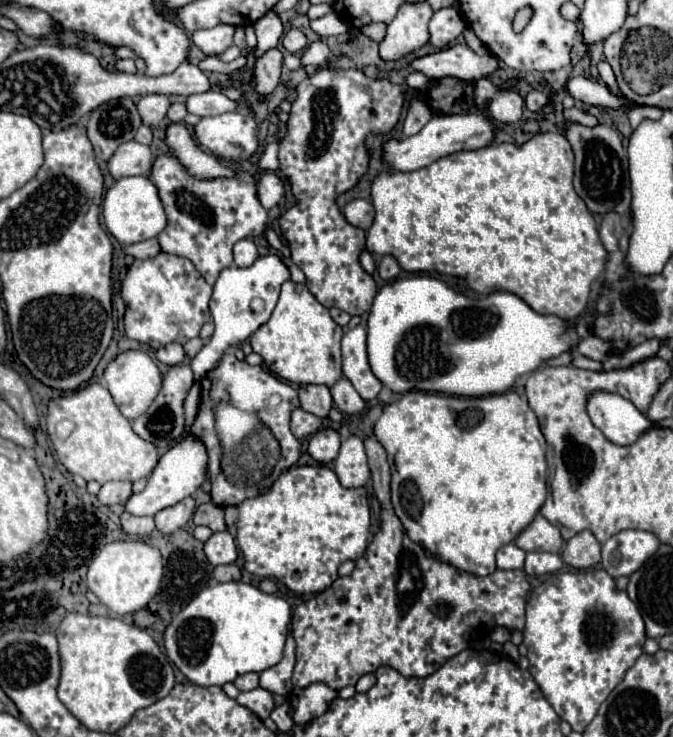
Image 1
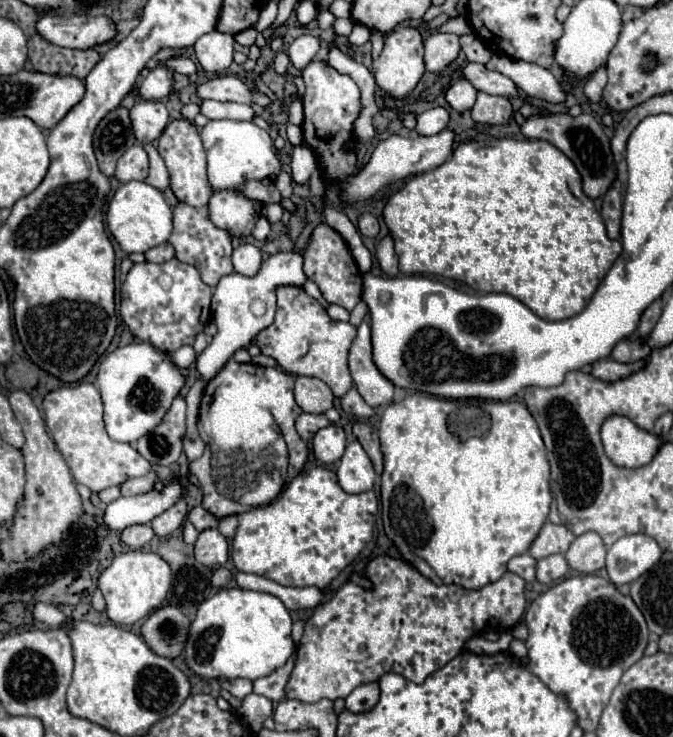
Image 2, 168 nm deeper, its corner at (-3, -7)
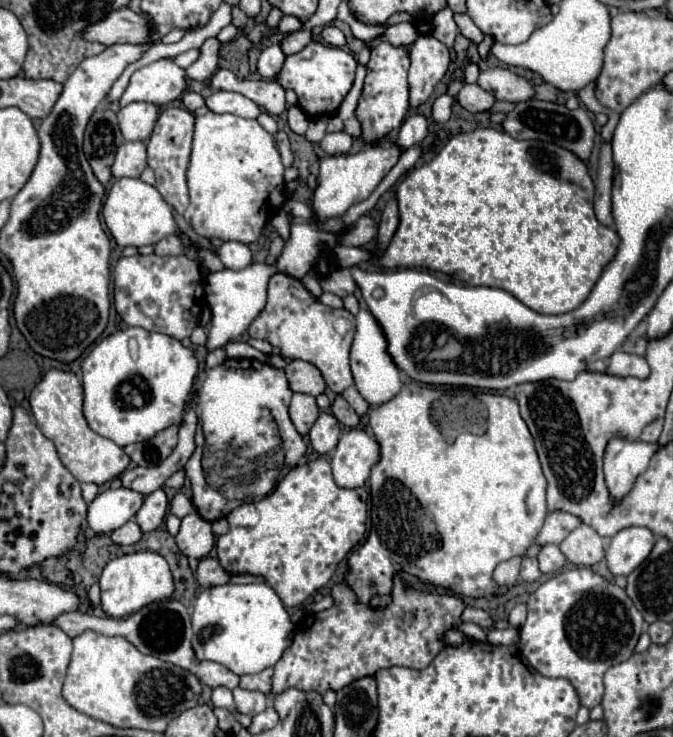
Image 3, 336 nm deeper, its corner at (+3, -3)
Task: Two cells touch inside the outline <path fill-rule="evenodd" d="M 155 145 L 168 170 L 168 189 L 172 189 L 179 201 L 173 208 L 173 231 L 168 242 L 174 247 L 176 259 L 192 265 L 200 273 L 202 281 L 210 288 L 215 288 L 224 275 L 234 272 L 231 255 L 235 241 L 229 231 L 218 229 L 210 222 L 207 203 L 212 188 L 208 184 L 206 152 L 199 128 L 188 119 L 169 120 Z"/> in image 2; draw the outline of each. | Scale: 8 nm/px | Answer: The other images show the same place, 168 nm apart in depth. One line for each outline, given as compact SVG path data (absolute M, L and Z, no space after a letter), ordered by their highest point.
M188 119L169 120L155 145L168 170L170 180L168 189L172 189L179 203L197 208L207 206L210 195L212 195L212 188L208 184L206 152L199 128Z
M178 203L173 208L173 231L168 242L174 247L175 258L197 269L202 281L210 288L215 288L224 275L234 272L231 255L235 241L229 231L218 229L210 222L208 206L197 208Z

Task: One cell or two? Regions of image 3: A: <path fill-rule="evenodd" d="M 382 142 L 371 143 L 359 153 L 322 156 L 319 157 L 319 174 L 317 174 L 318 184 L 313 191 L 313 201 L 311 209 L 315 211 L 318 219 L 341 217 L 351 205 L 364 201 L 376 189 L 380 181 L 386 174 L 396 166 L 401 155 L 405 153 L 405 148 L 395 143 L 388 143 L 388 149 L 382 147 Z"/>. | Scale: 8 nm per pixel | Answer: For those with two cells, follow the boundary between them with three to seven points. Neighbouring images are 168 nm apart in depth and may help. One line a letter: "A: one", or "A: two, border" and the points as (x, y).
A: one

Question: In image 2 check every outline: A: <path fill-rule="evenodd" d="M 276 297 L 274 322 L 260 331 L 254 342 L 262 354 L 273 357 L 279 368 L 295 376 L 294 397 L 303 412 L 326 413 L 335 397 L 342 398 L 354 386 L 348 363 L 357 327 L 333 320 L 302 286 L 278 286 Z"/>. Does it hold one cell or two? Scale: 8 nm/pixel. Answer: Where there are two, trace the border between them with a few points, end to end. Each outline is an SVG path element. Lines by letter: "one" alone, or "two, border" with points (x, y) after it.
A: two, border (295, 376), (298, 374), (315, 376), (335, 396)

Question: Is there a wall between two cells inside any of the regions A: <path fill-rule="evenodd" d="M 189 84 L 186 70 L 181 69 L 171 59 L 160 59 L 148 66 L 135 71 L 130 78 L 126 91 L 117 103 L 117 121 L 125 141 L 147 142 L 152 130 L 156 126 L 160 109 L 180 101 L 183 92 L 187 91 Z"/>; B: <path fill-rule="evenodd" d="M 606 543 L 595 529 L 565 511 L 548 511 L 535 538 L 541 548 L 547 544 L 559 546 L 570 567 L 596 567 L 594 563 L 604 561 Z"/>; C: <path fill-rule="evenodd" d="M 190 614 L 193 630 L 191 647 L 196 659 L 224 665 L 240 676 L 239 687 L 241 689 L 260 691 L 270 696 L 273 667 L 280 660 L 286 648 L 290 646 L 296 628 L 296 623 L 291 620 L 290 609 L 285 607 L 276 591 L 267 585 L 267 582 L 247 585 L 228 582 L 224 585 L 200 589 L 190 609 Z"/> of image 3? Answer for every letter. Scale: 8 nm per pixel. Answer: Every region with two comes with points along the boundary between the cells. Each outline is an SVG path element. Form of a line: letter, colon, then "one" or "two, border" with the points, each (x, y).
A: two, border (118, 107), (128, 102), (140, 100), (151, 102), (161, 107)
B: two, border (581, 523), (559, 543), (559, 546)
C: two, border (272, 668), (266, 667), (258, 672), (242, 674), (240, 676)

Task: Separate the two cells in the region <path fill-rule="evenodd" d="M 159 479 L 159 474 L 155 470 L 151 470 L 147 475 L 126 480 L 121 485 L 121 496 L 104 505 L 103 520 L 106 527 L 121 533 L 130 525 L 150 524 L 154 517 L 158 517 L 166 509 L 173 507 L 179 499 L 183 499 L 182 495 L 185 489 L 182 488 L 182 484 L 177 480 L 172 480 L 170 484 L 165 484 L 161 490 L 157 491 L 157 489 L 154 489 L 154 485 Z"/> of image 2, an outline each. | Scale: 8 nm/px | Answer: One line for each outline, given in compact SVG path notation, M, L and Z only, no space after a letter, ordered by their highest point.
M155 470L142 477L131 478L121 485L121 496L134 496L148 493L154 490L154 485L159 481L160 476Z
M172 480L159 491L154 489L141 495L120 496L104 505L104 524L117 533L130 525L150 524L154 517L173 507L179 499L183 499L184 490L182 484Z

